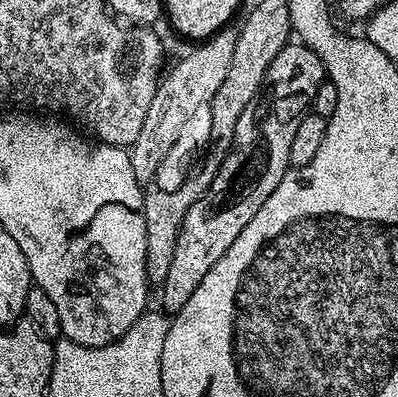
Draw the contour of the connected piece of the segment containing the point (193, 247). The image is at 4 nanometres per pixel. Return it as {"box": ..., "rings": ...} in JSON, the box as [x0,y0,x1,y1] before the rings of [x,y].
{"box":[159,42,326,314],"rings":[[[290,42],[275,54],[275,62],[271,62],[271,70],[267,70],[263,95],[239,116],[227,158],[223,158],[211,186],[183,218],[175,254],[171,254],[171,270],[167,270],[167,278],[159,288],[166,313],[175,314],[185,305],[187,298],[195,294],[195,286],[207,278],[207,270],[231,250],[231,242],[239,238],[243,226],[247,226],[247,222],[255,218],[259,206],[271,198],[271,190],[279,186],[291,167],[289,155],[295,129],[302,115],[310,111],[315,92],[326,80],[319,54],[305,44]]]}

